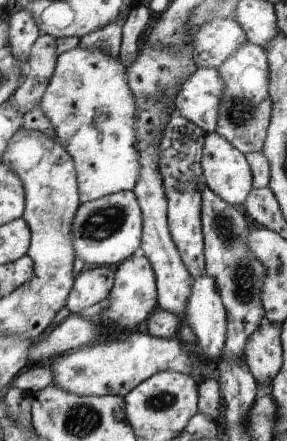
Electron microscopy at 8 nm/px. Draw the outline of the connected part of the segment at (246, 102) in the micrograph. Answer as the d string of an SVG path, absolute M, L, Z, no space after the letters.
M252 41L242 44L236 54L219 68L228 82L226 98L220 107L217 126L218 134L222 134L245 155L263 152L264 137L267 136L267 126L271 113L271 97L268 94L267 54L263 46Z

